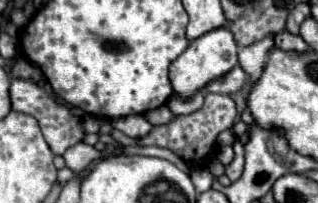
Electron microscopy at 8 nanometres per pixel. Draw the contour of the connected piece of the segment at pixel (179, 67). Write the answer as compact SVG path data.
M217 28L213 32L207 32L201 38L193 40L187 46L187 50L173 60L169 68L173 96L177 96L179 100L189 100L195 92L201 92L209 82L225 76L235 66L237 66L237 44L233 40L233 34L227 28Z

